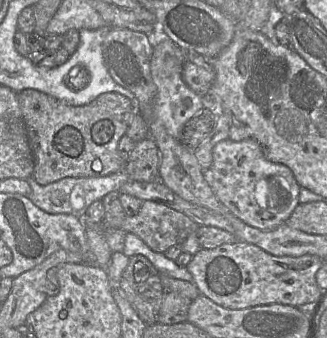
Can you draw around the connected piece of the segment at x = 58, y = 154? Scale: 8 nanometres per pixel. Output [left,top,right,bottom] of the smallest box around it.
[18,89,137,185]

